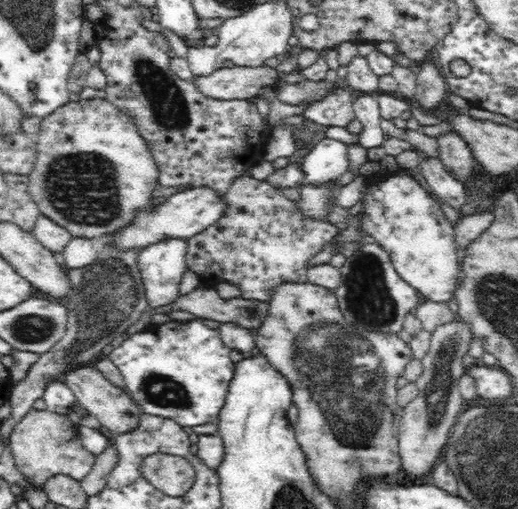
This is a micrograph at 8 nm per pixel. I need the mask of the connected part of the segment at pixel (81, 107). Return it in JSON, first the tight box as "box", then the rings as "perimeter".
{"box":[27,98,159,244],"perimeter":[[[93,98],[67,102],[66,106],[42,121],[35,140],[36,161],[33,171],[27,176],[29,198],[38,206],[42,216],[67,229],[72,238],[87,238],[99,244],[130,224],[140,208],[151,206],[154,191],[158,189],[159,168],[139,133],[135,119],[123,114],[110,101]]]}

